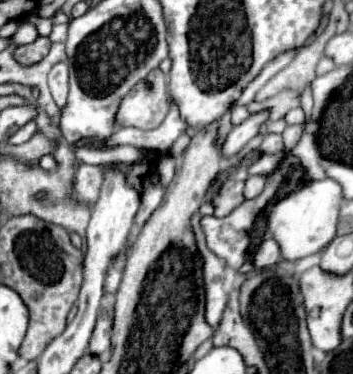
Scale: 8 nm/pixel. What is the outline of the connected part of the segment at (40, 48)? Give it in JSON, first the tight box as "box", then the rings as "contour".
{"box":[17,37,51,65],"contour":[[[47,37],[37,39],[37,41],[33,41],[31,45],[25,45],[25,49],[17,49],[17,59],[19,59],[21,63],[25,63],[25,65],[37,63],[39,59],[43,59],[43,57],[47,55],[49,43],[51,43],[51,41],[49,41]]]}

